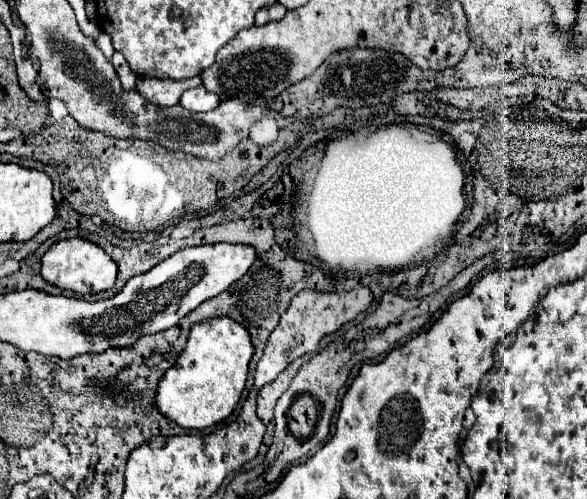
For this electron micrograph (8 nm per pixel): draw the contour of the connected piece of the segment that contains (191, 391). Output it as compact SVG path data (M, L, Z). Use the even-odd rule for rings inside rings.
M229 316L207 318L191 326L189 340L177 364L171 366L157 388L157 408L183 428L209 428L231 416L247 382L249 360L253 358L251 334Z

